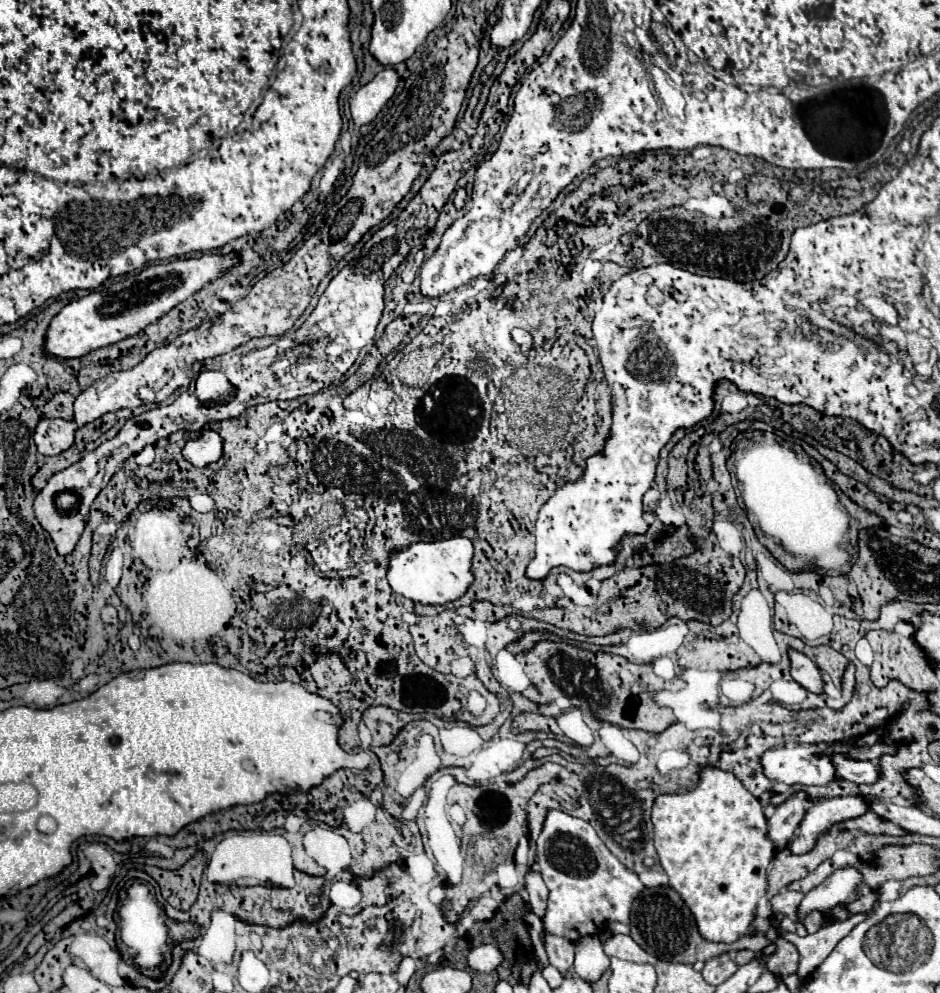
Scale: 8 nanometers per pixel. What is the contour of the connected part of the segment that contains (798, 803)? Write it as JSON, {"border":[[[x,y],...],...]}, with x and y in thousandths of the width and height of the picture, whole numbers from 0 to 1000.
{"border":[[[849,798],[843,804],[838,804],[834,810],[826,812],[823,822],[817,826],[817,844],[821,848],[840,846],[845,842],[847,832],[853,826],[855,818],[860,816],[860,812],[862,812],[862,808],[855,798]]]}

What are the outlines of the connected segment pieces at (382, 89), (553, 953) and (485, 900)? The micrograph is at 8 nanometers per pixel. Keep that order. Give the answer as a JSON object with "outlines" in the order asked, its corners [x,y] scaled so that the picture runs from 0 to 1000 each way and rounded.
{"outlines":[[[[409,68],[396,83],[385,87],[372,99],[372,115],[379,125],[391,125],[402,117],[402,109],[409,109],[423,87],[423,75],[419,68]]],[[[581,941],[581,961],[585,965],[585,971],[594,975],[598,983],[602,983],[611,971],[611,951],[606,947]]],[[[526,898],[526,900],[515,900],[509,908],[502,910],[500,920],[504,922],[504,926],[515,928],[515,926],[523,926],[530,912],[536,908],[536,900],[534,898]]]]}

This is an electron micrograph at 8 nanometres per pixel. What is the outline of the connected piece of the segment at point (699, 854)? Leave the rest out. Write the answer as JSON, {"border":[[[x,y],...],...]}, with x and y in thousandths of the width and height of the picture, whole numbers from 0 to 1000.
{"border":[[[747,773],[745,788],[738,796],[728,800],[700,802],[694,814],[696,850],[702,862],[702,870],[713,884],[713,894],[723,898],[723,904],[732,910],[745,943],[757,949],[783,949],[794,943],[802,926],[802,918],[811,900],[815,900],[815,876],[823,864],[823,850],[815,844],[815,822],[806,804],[802,804],[787,785],[777,777],[764,773]]]}

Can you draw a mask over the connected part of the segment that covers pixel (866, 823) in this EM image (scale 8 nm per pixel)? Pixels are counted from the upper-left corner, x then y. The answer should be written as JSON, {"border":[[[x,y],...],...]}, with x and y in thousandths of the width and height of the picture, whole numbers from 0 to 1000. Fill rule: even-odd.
{"border":[[[921,818],[915,824],[896,828],[894,832],[885,832],[883,838],[889,838],[894,834],[904,834],[904,836],[917,836],[923,840],[945,840],[945,842],[964,842],[966,838],[953,830],[949,830],[947,826],[940,826],[938,822],[932,822],[930,818]]]}

